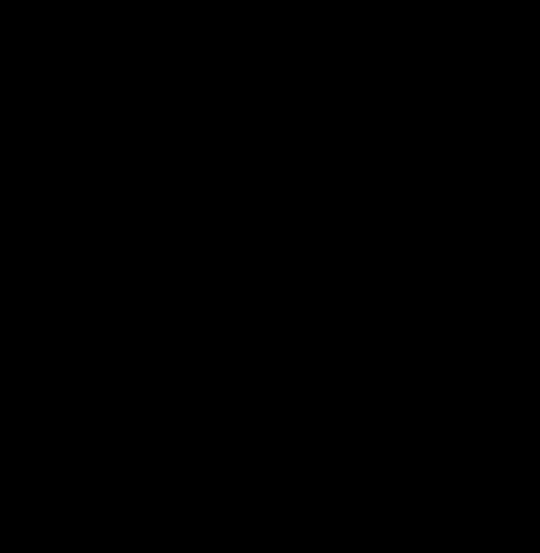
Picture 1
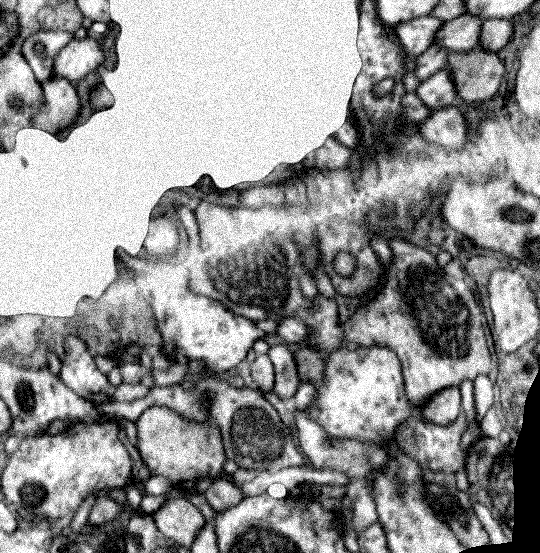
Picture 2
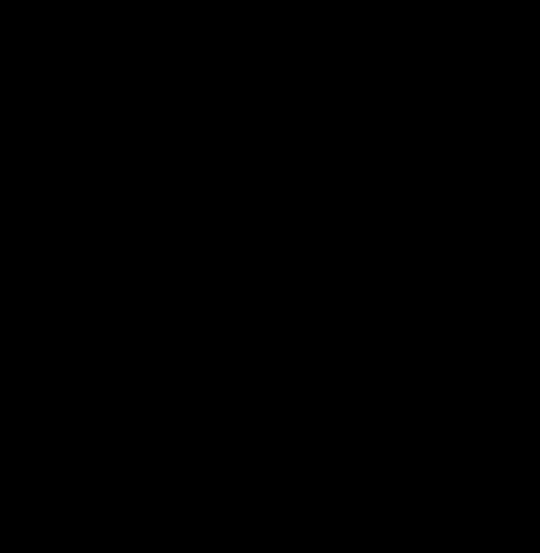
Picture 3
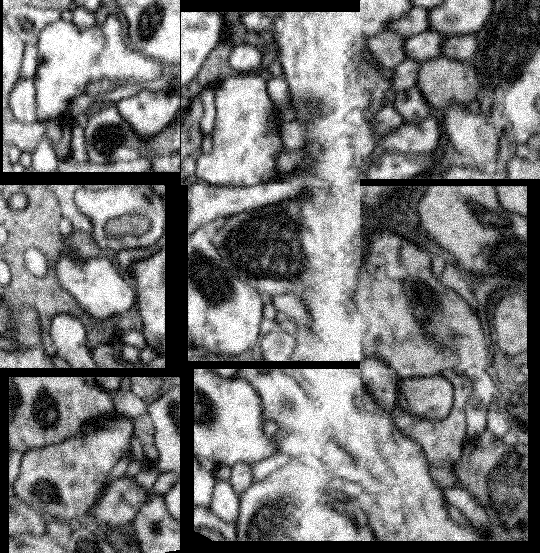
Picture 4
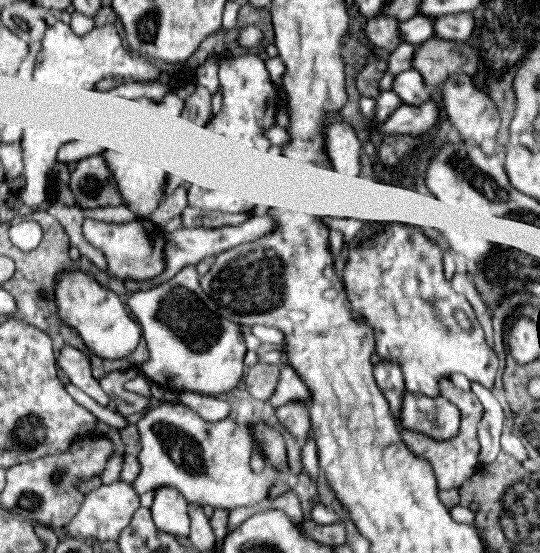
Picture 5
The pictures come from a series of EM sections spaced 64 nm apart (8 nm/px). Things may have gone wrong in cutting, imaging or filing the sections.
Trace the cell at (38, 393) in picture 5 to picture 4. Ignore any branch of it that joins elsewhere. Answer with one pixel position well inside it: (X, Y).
(53, 404)

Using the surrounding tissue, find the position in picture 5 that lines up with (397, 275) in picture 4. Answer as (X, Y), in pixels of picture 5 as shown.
(408, 275)

